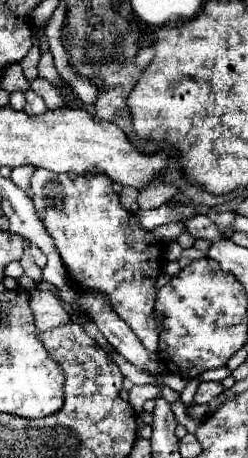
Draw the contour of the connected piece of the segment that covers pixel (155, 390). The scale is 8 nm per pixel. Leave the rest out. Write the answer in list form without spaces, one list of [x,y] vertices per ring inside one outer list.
[[[136,385],[136,387],[132,387],[128,401],[130,401],[130,405],[134,407],[134,411],[138,413],[140,407],[144,405],[144,401],[148,401],[148,399],[158,399],[158,397],[162,397],[160,387],[156,387],[156,385]]]

